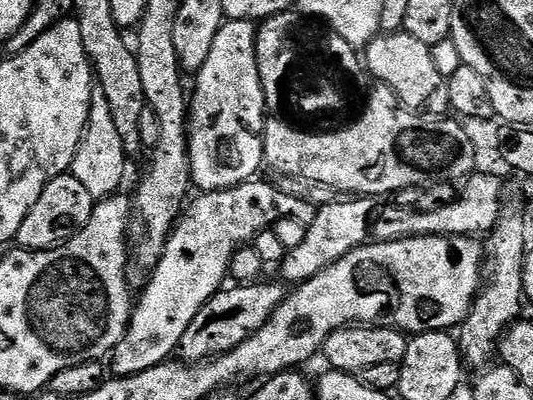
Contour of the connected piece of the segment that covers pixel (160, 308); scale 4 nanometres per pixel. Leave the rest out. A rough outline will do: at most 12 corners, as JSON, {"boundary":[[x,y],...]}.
{"boundary":[[251,179],[185,206],[145,278],[114,377],[177,354],[235,253],[315,206]]}

